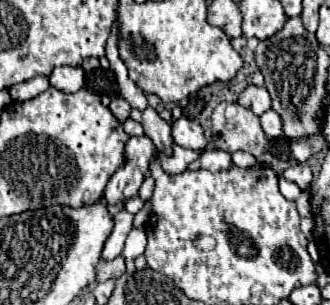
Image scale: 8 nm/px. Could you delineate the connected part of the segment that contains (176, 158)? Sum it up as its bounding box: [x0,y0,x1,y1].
[158,144,200,176]

